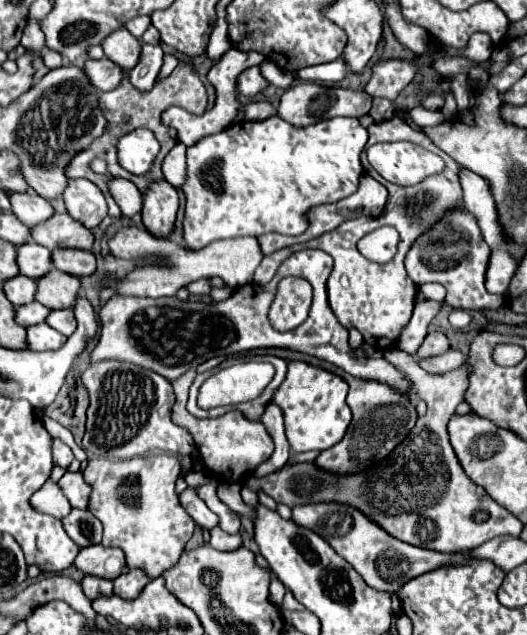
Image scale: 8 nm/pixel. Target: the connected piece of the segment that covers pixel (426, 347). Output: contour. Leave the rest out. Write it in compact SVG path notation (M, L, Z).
M430 331L428 337L424 339L424 343L420 345L416 357L432 357L432 355L440 355L442 351L448 351L450 341L446 339L446 335L442 331Z

